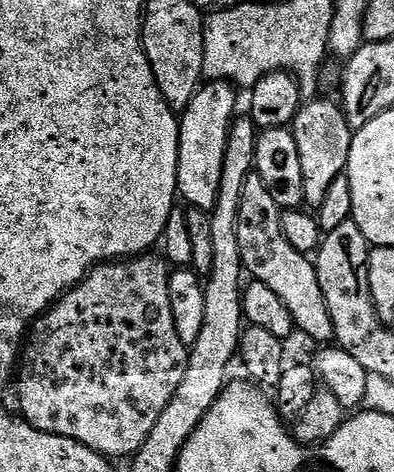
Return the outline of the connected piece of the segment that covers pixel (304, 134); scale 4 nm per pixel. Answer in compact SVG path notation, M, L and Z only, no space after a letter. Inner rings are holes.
M323 97L307 100L301 106L300 112L294 117L291 130L298 141L304 201L309 208L317 209L324 202L334 179L347 172L354 131L348 126L343 106L336 101L331 103Z

